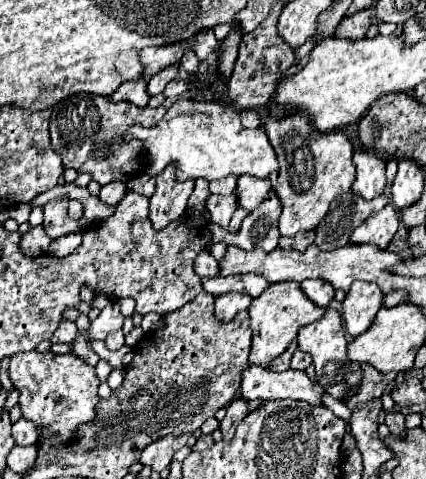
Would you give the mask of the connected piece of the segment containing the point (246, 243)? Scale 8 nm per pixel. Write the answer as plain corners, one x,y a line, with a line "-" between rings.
271,189
261,207
251,211
237,233
221,231
217,225
208,225
203,229
203,245
208,248
216,240
225,241
229,245
237,245
243,251
255,251
261,247
263,251
273,251
279,241
277,219
281,213
281,203
277,203
277,195

